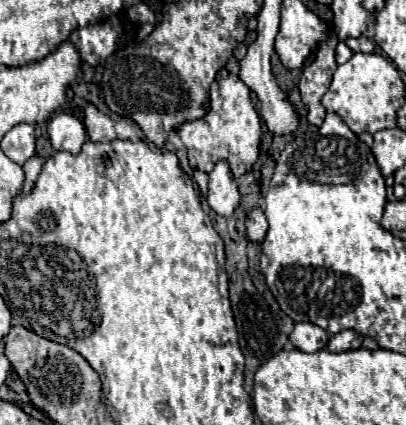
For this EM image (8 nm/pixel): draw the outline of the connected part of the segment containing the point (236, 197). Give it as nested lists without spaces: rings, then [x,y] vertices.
[[[218,162],[210,172],[208,204],[218,216],[232,216],[240,204],[240,192],[226,162]]]

